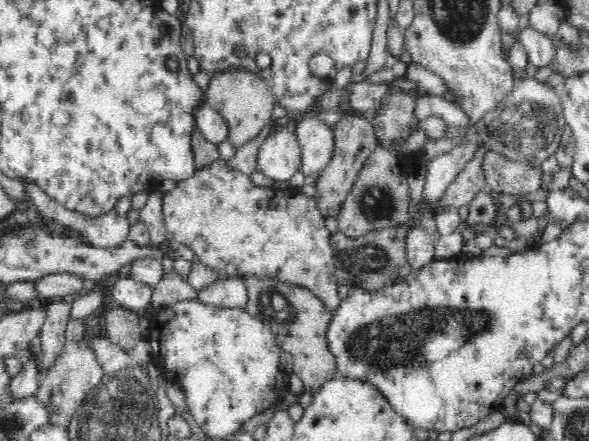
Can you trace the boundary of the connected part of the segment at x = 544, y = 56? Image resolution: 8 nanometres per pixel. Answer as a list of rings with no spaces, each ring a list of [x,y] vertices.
[[[527,27],[519,32],[517,41],[521,44],[529,65],[535,69],[549,67],[555,63],[555,40],[545,34],[535,32]]]

